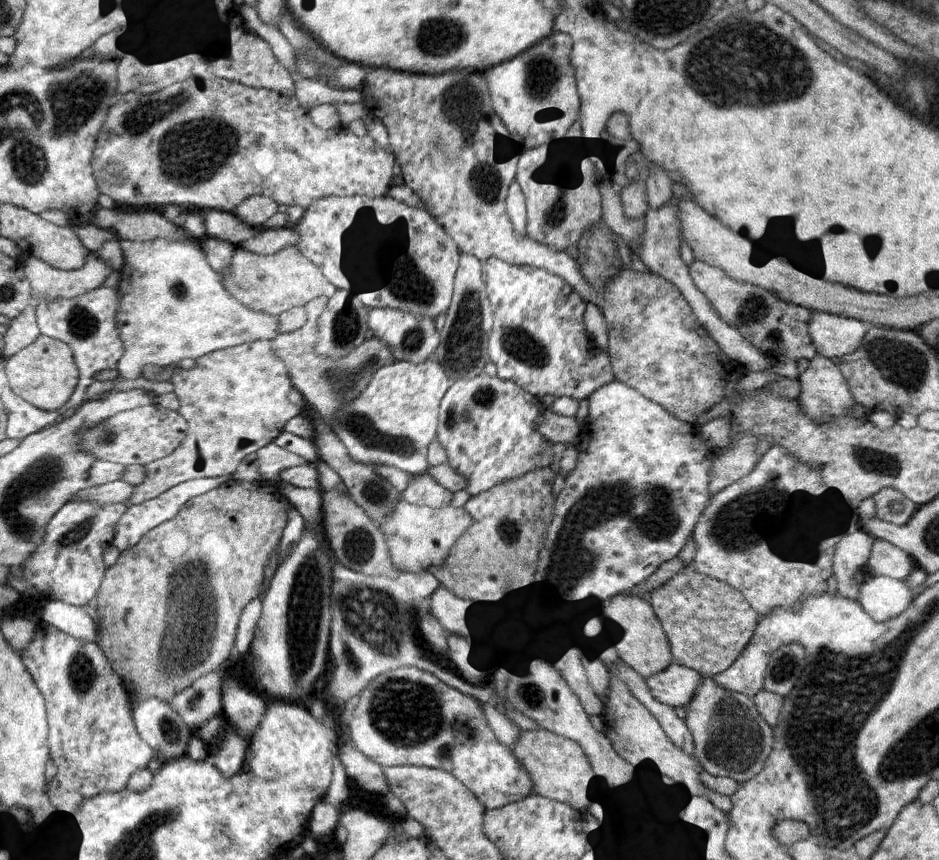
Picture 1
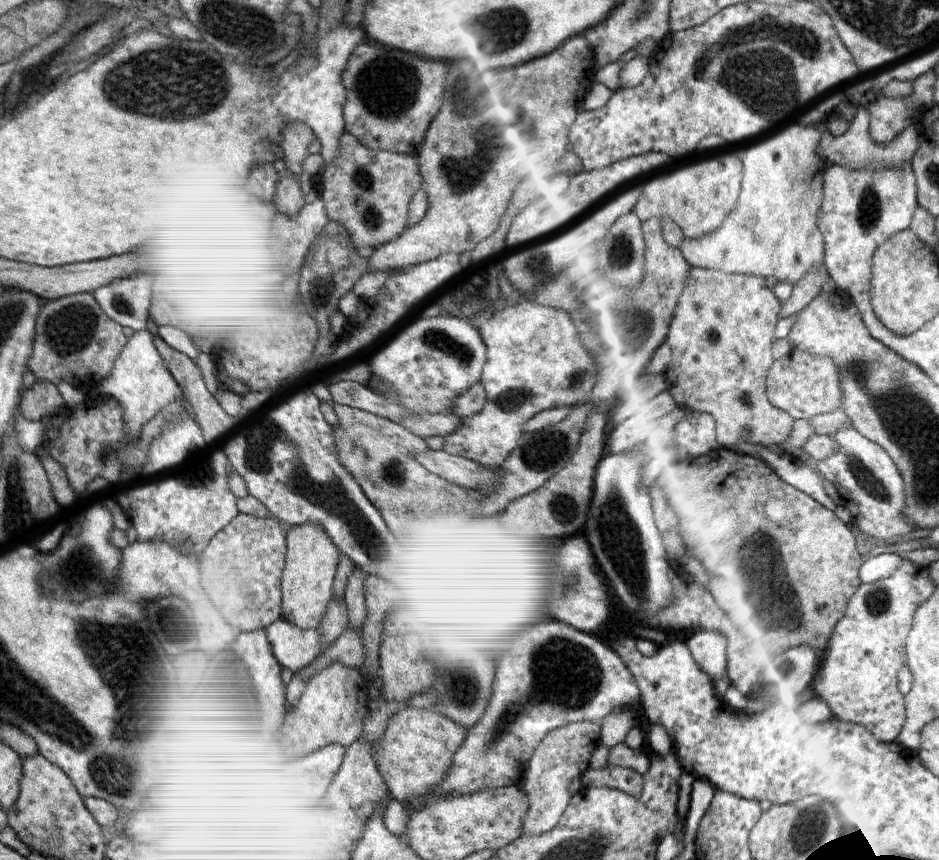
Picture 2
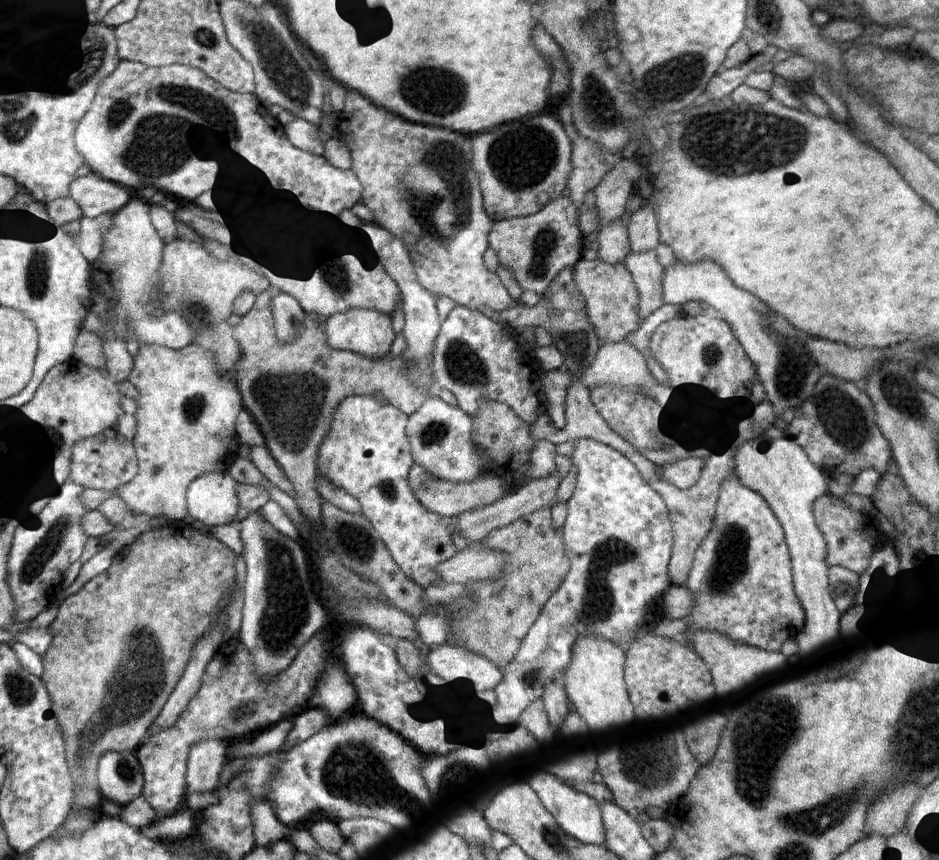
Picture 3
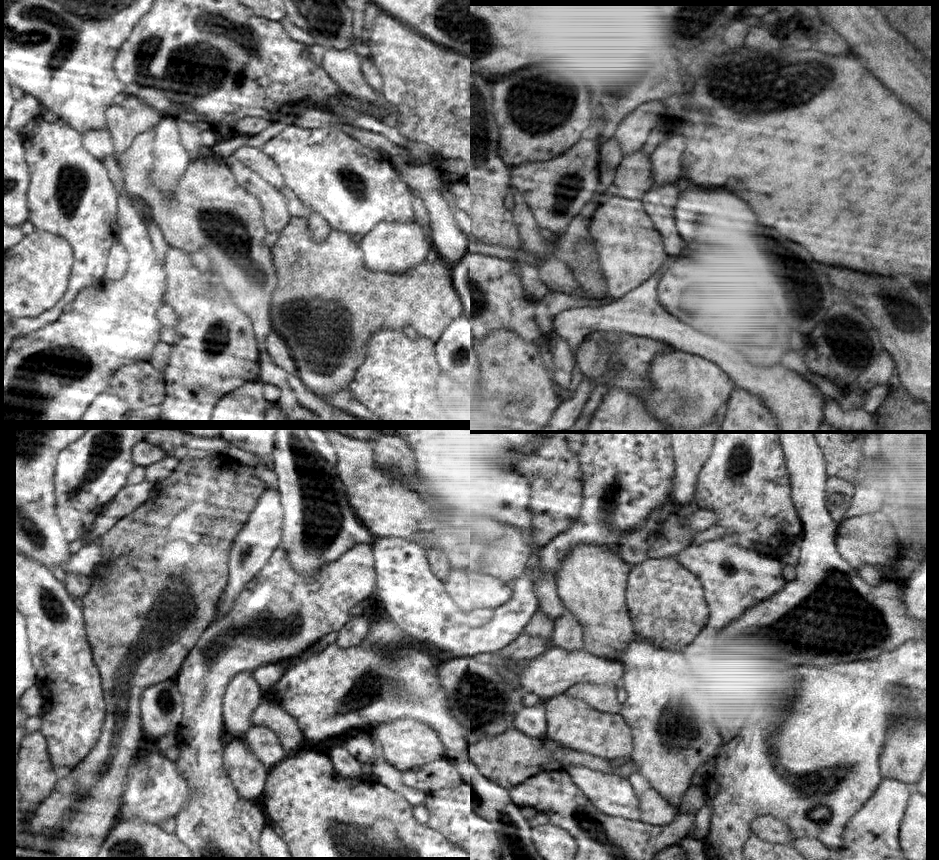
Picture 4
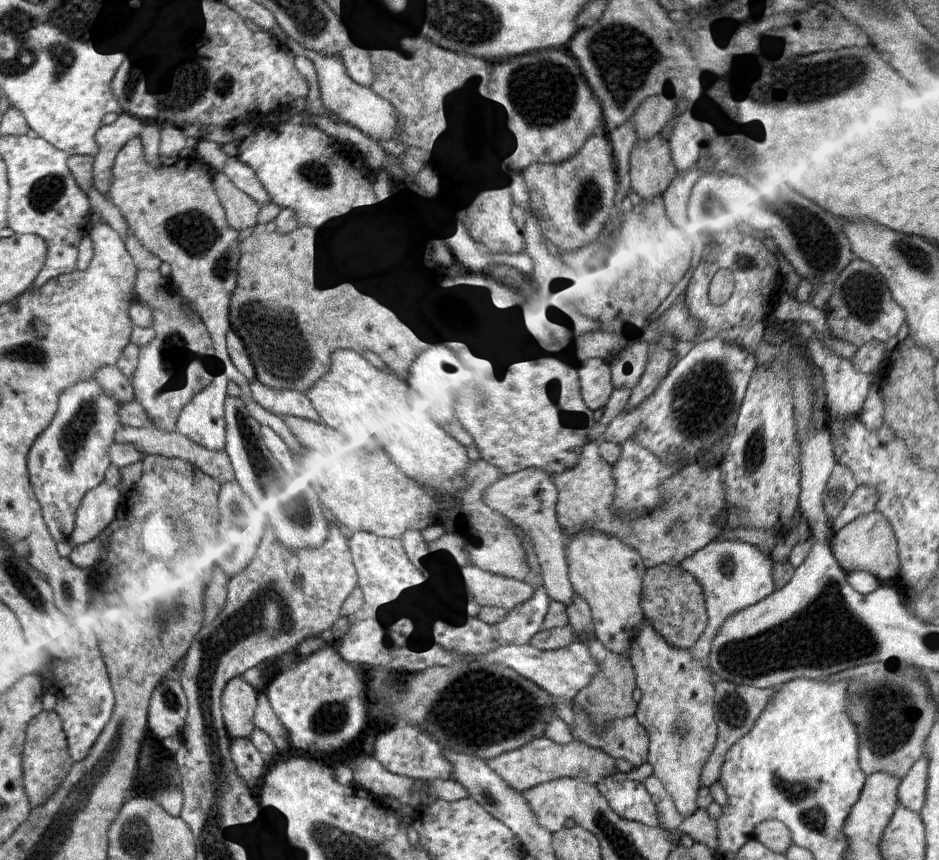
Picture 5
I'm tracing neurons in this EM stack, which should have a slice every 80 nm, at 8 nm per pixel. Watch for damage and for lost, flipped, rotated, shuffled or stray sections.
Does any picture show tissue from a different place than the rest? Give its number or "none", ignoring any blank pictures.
none

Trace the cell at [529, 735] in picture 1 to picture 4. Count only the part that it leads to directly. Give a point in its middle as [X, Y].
[508, 761]

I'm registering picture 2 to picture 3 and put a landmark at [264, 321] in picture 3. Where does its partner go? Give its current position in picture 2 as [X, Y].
[646, 243]

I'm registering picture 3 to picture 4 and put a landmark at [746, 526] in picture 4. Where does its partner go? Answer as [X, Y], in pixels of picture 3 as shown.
[744, 607]

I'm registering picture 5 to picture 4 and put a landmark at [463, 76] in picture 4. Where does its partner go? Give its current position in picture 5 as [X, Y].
[449, 72]

